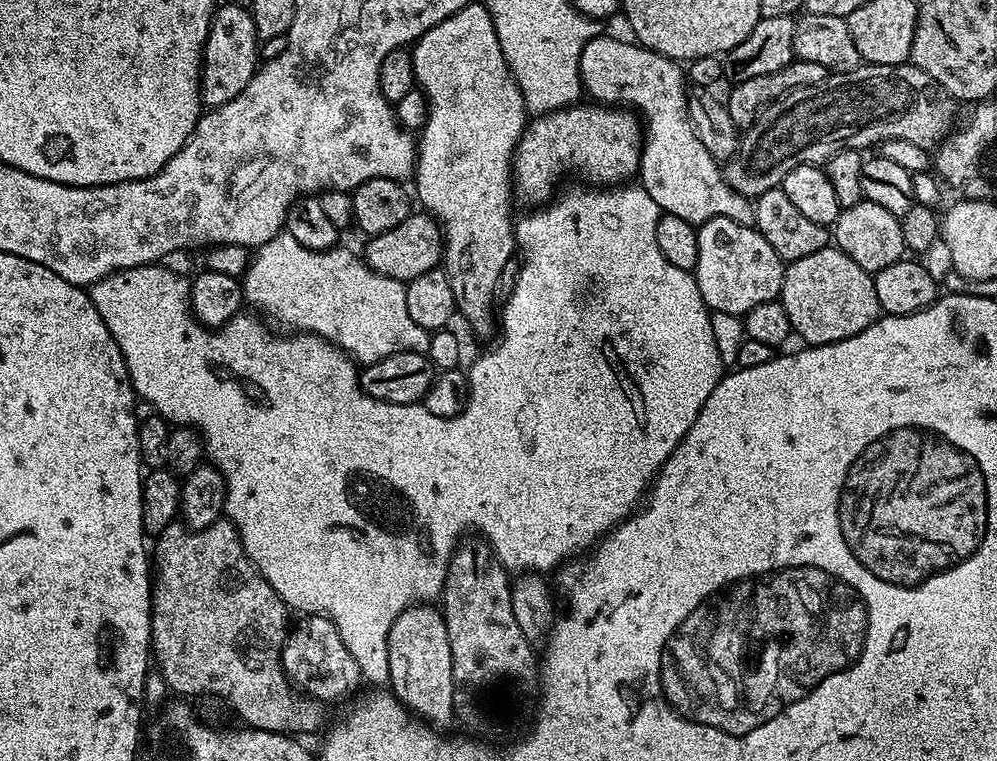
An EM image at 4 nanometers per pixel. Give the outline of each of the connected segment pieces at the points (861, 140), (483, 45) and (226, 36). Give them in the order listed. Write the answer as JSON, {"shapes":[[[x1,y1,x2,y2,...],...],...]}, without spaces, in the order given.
{"shapes":[[[911,62,894,66,864,64,849,72,837,72,829,75,828,79,820,84,796,88,765,106,756,116,755,122,749,128,743,129,738,151,723,165,724,181,735,192,755,198,766,190,781,187,786,174,790,174,794,166,823,165,843,148,865,150,864,148,870,147,871,144,879,146,886,140,902,138,906,142,914,142,914,146,932,150,953,127,952,119,956,116,956,108,957,101,941,92,940,87,930,78,930,74,918,70]],[[470,2,462,10,450,14,438,26,426,30,419,40,415,41,411,49,412,65,416,75,416,83,422,89,428,102,428,116,424,119,424,127,418,132,418,151,416,154,416,167,414,169,414,181,416,180,416,196,420,199,420,204,427,215,433,217,442,229,442,239,444,241,444,255,442,257,442,267,444,273,448,275,450,290,454,290,454,302,456,312,464,315,464,320,480,336,488,336,494,332,494,316,492,320,492,307,494,307,494,286,497,285,498,274,502,271,502,266,513,259,514,252,517,251,517,233,512,230,512,200,514,201,514,185,512,183,512,154,516,151,516,144,520,141,521,134,526,127,526,109,524,107,524,96,520,88,516,85,516,79,512,77,511,70,508,69,506,58,502,54,502,46,498,42,498,34,494,30,492,15,488,13,487,7,483,3,476,4]],[[221,3,212,15,200,66,200,99,217,108,242,94,258,67,258,39,254,18,247,7]]]}

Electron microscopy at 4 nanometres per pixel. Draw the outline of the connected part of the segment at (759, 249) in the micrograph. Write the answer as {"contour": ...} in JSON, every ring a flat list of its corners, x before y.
{"contour":[[715,216,713,220,699,225,698,262,694,275,702,298,712,312,724,311,726,314,743,318,750,310,754,310,754,306,762,306,762,302,777,299,782,290,785,267,785,261,780,259,774,246,770,246,770,242,766,242,766,238,762,238,762,234,757,232,755,227,739,224,721,216]]}

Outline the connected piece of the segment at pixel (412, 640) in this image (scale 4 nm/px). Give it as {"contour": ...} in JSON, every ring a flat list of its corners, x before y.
{"contour":[[417,602,411,608,402,610,398,618,388,628,388,684,391,695,395,696,413,716,426,724,444,726,440,724,453,723,455,706,454,670,451,664,450,634,446,634,446,622,439,611,436,612,424,602]]}

